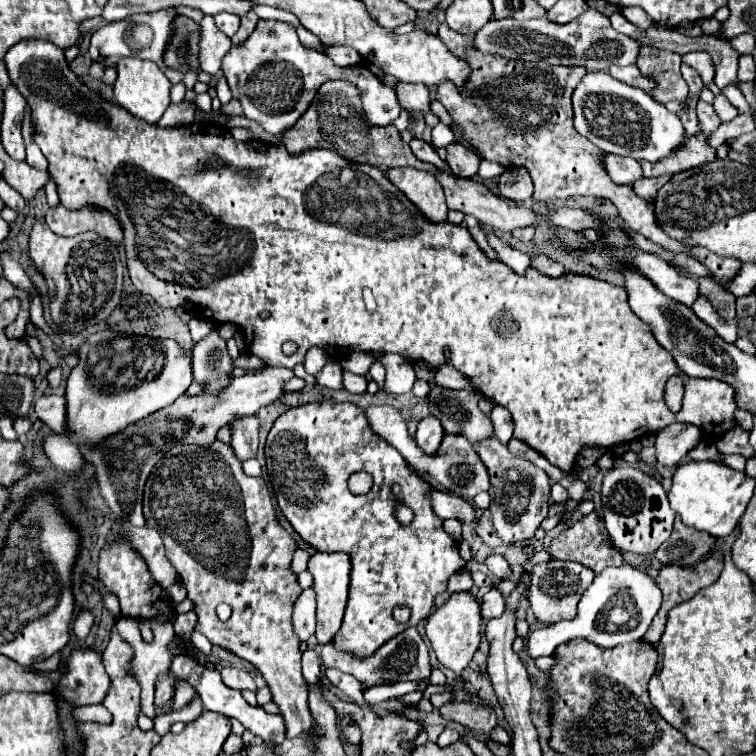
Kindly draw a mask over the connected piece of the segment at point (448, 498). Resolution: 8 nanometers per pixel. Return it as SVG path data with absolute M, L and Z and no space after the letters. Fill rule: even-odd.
M432 488L432 508L436 512L438 518L448 520L448 518L456 518L464 524L470 524L476 520L476 510L470 502L466 502L460 496L452 496L446 492L440 492L436 488Z

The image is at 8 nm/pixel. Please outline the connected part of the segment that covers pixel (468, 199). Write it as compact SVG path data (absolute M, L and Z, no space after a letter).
M442 168L436 170L434 178L442 184L450 210L460 210L464 214L470 214L470 216L478 218L482 224L488 224L488 226L494 226L494 228L500 228L500 230L514 230L514 228L536 224L536 214L532 210L496 196L484 184L476 184L476 182L472 182L468 178L454 178L446 170L442 170Z

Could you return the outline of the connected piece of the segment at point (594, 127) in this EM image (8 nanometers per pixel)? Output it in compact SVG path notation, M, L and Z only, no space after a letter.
M588 72L572 94L574 128L606 154L630 156L652 164L684 146L684 126L680 118L652 100L644 90L632 88L608 72Z

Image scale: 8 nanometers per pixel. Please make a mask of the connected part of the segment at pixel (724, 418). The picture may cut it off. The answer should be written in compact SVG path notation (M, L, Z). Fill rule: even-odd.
M22 40L14 44L6 54L6 68L10 74L10 80L16 84L20 94L26 98L28 106L32 108L32 118L36 126L34 142L40 146L42 154L50 162L48 172L56 182L60 202L70 208L78 210L82 206L100 206L110 212L118 208L118 216L130 218L130 226L122 226L124 232L130 232L130 248L126 250L126 266L130 280L134 288L142 294L148 294L156 300L162 308L186 308L194 318L204 320L216 320L216 322L232 322L236 324L242 334L246 336L249 352L260 356L268 366L286 366L294 368L296 364L304 362L306 352L312 346L322 348L330 358L342 360L348 356L348 352L362 350L362 352L396 352L402 356L408 356L412 360L424 360L432 368L438 368L446 358L444 350L450 350L450 362L456 370L460 370L488 400L494 404L504 406L512 418L514 418L514 438L520 438L530 448L540 452L544 458L552 460L554 466L558 466L564 472L572 472L572 466L576 464L576 456L586 446L598 446L598 448L612 448L616 444L624 444L630 440L636 440L648 432L658 432L666 428L672 422L688 422L698 428L702 428L704 438L714 442L720 438L726 430L734 426L734 390L720 382L720 380L700 380L700 378L688 378L684 380L684 402L678 414L670 412L664 404L664 386L666 380L674 374L680 376L680 368L676 368L676 362L664 348L660 348L658 340L652 336L648 324L644 324L628 306L626 290L620 286L614 286L610 282L602 282L590 276L578 276L578 274L564 274L560 278L548 278L532 268L528 268L526 276L514 274L512 268L508 268L504 262L488 260L486 254L478 248L478 244L472 240L468 230L462 226L454 226L450 222L432 224L428 222L412 204L410 200L386 178L386 174L368 164L356 164L346 158L342 158L336 152L330 150L310 150L298 156L288 154L284 146L274 146L262 140L252 140L252 144L242 144L232 138L232 134L216 126L212 122L204 124L190 124L190 126L178 126L178 128L160 128L156 124L146 124L144 120L136 120L132 114L124 112L118 104L104 102L98 94L94 94L90 88L86 88L70 70L68 62L64 60L64 50L54 46L46 40ZM108 184L118 186L120 198L112 200L108 192ZM140 232L144 232L144 250L140 246ZM260 312L270 312L272 318L262 319ZM294 342L298 350L292 356L282 354L282 344Z

